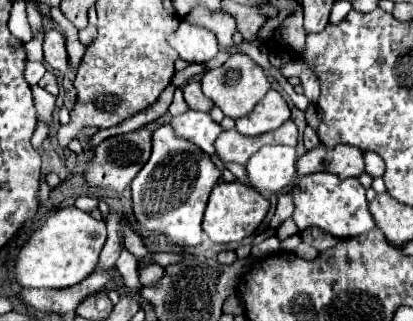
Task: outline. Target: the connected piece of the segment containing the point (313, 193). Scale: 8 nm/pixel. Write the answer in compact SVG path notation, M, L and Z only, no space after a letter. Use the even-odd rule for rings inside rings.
M316 172L316 174L300 176L292 186L292 200L294 200L292 218L300 230L308 226L318 226L336 238L346 238L346 236L358 236L376 228L368 212L366 190L358 182L358 178L340 180L338 176L330 172Z

